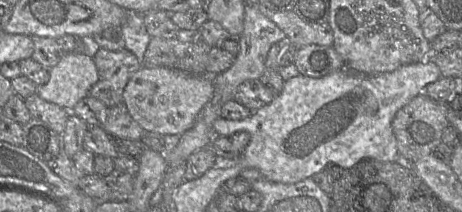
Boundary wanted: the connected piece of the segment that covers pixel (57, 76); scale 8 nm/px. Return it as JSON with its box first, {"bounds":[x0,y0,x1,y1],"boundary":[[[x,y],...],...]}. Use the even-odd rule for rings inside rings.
{"bounds":[36,52,99,111],"boundary":[[[83,52],[65,53],[59,63],[49,69],[49,74],[49,81],[38,86],[36,93],[68,111],[86,97],[99,80],[94,59]]]}

